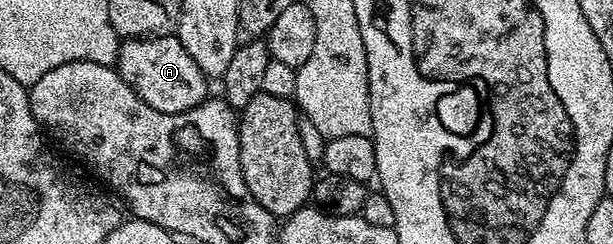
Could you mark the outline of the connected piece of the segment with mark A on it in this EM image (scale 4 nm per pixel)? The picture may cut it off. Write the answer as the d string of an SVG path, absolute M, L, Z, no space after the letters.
M177 36L161 38L127 38L118 47L116 63L118 75L127 82L156 112L184 112L202 105L208 97L206 73L184 52L184 44L180 44Z

